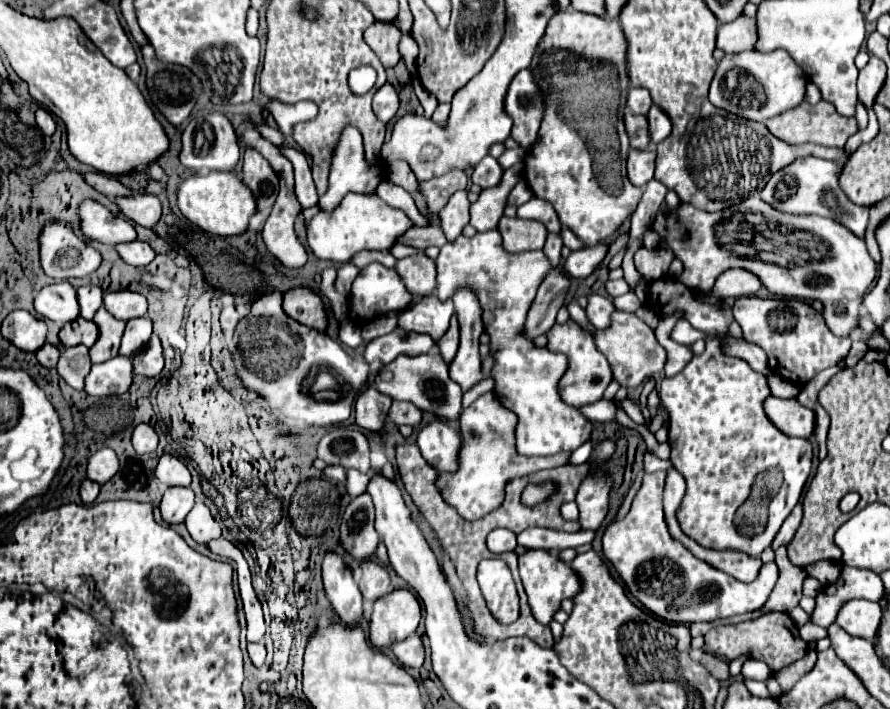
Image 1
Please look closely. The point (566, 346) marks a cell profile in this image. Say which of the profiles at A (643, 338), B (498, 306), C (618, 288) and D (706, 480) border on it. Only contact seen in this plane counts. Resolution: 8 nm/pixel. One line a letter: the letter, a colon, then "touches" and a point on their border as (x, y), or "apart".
A: touches (604, 356)
B: touches (562, 375)
C: apart
D: apart

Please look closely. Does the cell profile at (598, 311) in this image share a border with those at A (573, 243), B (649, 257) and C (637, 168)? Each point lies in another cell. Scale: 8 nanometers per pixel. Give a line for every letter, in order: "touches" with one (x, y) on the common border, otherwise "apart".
A: apart
B: apart
C: apart

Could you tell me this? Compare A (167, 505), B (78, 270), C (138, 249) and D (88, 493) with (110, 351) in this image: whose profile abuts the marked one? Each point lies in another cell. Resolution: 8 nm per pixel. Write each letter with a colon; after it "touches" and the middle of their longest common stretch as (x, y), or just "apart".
A: apart
B: apart
C: apart
D: apart

